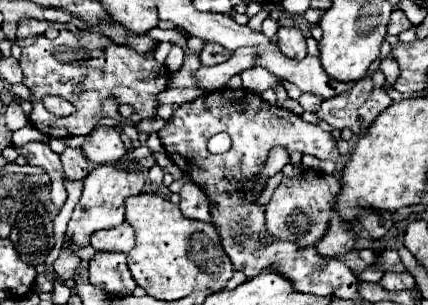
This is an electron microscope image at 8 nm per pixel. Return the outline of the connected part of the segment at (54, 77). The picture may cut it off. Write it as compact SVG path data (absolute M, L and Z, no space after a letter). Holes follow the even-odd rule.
M26 18L22 20L22 26L18 24L16 34L16 44L22 48L22 56L18 62L24 72L24 84L30 88L34 96L30 120L42 134L52 138L88 134L98 124L100 118L120 120L118 104L130 104L134 112L142 118L156 116L158 94L166 88L168 70L154 58L154 50L140 54L132 46L116 44L110 38L90 30L80 30L80 36L62 30L62 36L54 40L48 40L44 32L46 28L44 30L36 28L36 20ZM76 84L84 86L82 94L74 92ZM48 94L72 102L76 108L74 114L66 118L50 114L42 104L42 96ZM110 96L114 96L116 100L108 100Z

